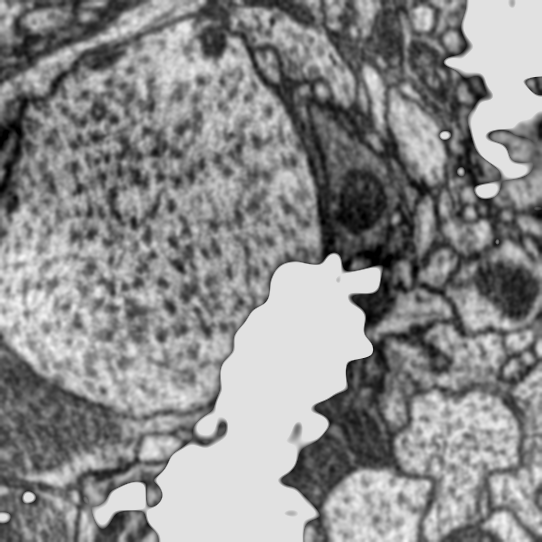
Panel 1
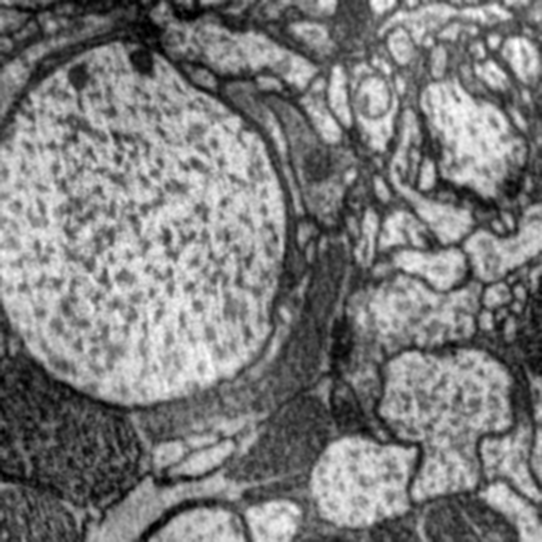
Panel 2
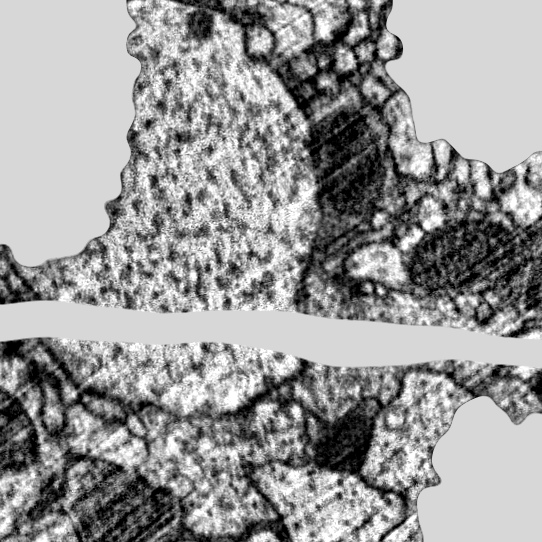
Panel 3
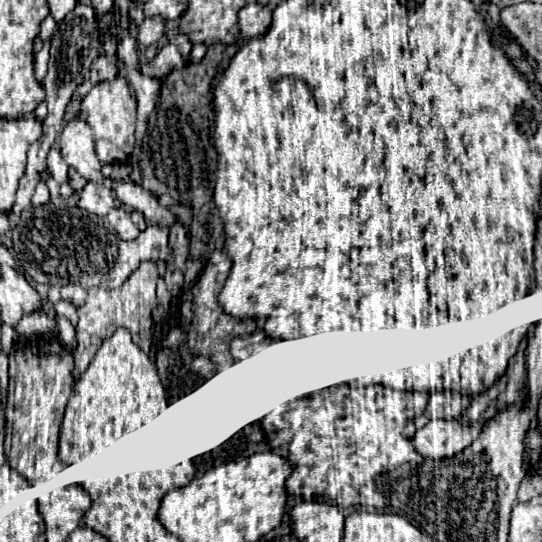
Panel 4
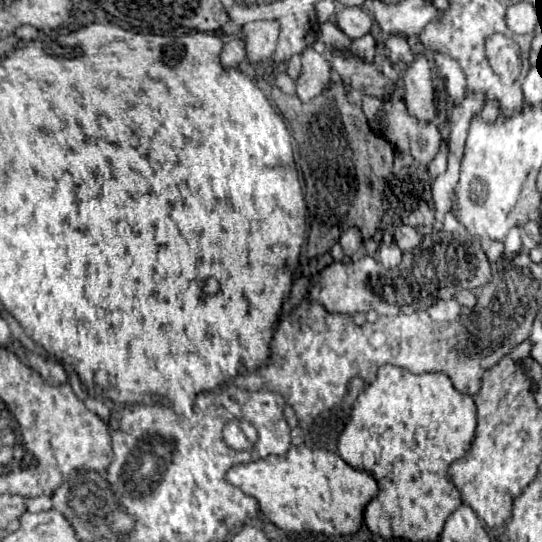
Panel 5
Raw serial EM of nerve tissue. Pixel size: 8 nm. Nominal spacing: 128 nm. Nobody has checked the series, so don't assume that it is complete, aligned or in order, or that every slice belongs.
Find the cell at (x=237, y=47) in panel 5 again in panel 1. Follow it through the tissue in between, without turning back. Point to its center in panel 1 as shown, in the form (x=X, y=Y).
(x=269, y=62)

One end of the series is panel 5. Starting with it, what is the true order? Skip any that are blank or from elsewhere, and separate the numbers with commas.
5, 3, 4, 1, 2

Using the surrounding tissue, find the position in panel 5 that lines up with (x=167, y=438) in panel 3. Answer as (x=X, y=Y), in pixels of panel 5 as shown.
(x=151, y=438)

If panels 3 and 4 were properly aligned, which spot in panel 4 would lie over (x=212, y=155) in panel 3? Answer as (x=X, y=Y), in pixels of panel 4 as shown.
(x=324, y=129)

